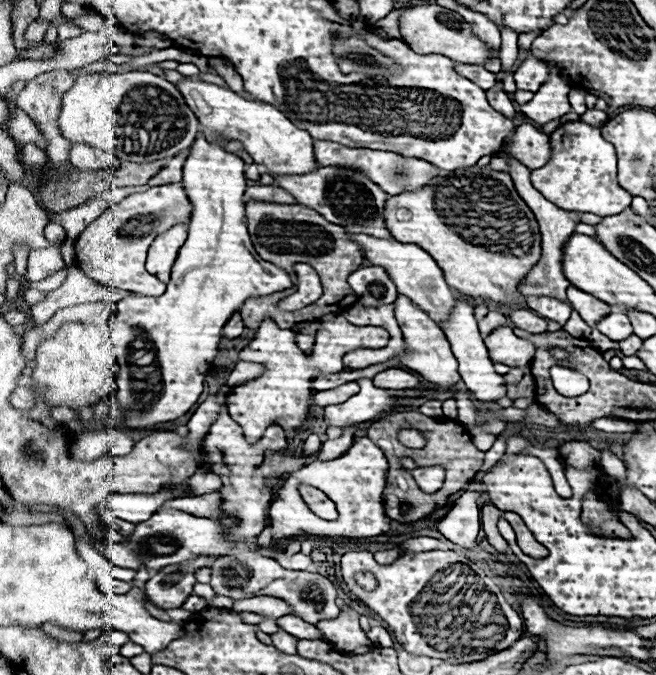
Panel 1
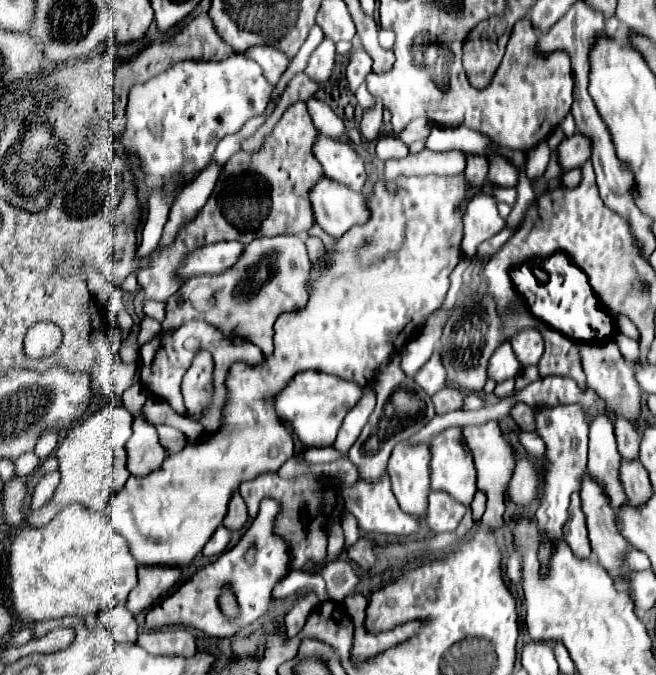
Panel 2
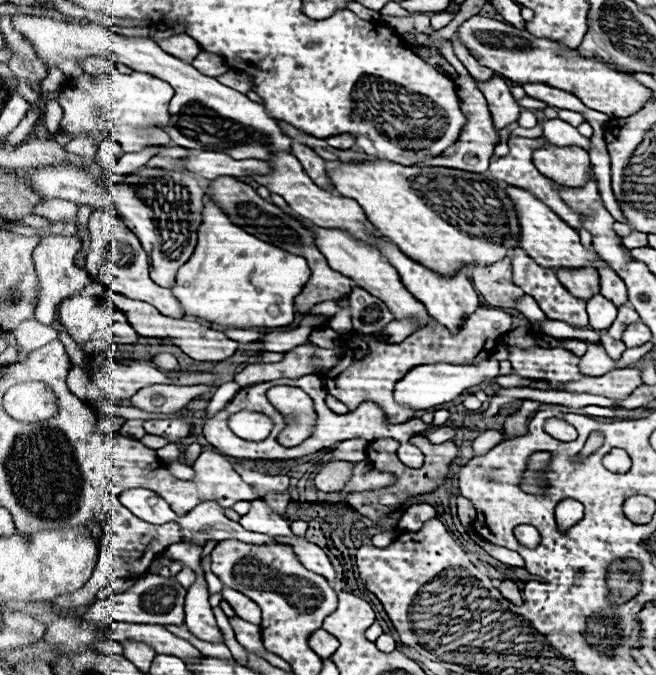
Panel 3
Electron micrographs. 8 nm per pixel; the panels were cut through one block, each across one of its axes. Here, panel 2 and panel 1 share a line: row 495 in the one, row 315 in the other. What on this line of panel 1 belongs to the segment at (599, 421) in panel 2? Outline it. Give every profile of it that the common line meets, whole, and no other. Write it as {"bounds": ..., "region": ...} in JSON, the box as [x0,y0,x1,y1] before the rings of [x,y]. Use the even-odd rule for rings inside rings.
{"bounds":[596,312,632,342],"region":[[[610,312],[600,322],[596,322],[596,328],[604,336],[608,336],[612,342],[618,342],[618,340],[622,340],[622,336],[630,336],[632,334],[630,320],[622,312]]]}

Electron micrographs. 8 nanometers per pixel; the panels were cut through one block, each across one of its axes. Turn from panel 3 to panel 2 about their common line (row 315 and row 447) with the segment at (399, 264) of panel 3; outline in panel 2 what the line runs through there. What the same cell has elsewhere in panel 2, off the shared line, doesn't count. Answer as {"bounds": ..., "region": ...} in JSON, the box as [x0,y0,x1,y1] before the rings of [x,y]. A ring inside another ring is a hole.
{"bounds":[430,428,476,506],"region":[[[448,428],[440,434],[436,434],[430,440],[430,454],[432,454],[432,460],[430,460],[432,490],[448,492],[450,496],[454,496],[454,500],[468,506],[476,492],[476,468],[474,468],[474,458],[472,458],[470,446],[466,444],[460,428]]]}

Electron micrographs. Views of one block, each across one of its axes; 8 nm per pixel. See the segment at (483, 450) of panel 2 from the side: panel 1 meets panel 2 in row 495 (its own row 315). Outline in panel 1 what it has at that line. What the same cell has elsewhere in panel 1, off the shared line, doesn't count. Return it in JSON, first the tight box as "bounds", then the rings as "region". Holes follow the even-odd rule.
{"bounds":[478,312,508,338],"region":[[[488,312],[488,314],[478,322],[482,338],[486,338],[492,330],[496,330],[496,328],[500,328],[500,326],[504,326],[504,324],[508,324],[508,320],[506,320],[506,316],[500,314],[500,312]]]}

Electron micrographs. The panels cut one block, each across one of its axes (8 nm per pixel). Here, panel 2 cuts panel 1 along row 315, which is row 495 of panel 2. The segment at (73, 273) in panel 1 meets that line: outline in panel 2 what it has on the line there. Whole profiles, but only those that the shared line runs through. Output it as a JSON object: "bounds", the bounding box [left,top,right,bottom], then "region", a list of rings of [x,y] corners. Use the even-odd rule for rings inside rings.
{"bounds":[32,472,60,512],"region":[[[52,472],[52,474],[46,474],[46,476],[40,478],[40,482],[36,484],[36,488],[32,492],[32,510],[34,512],[38,508],[44,508],[52,500],[52,496],[54,496],[54,492],[58,488],[58,482],[60,482],[58,472]]]}

